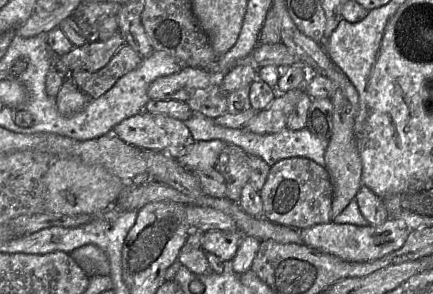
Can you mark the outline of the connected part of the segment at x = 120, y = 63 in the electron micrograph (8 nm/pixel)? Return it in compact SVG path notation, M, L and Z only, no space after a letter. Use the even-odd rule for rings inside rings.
M125 44L102 69L95 72L74 71L70 74L70 79L88 99L97 99L109 91L121 77L136 69L141 60L141 56Z

